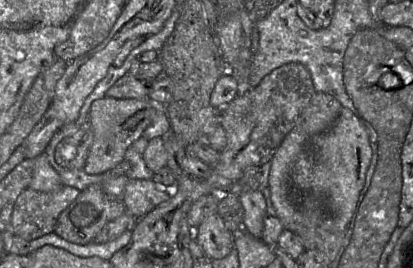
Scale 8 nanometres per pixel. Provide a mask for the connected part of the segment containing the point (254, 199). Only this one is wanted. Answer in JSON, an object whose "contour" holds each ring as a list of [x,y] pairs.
{"contour":[[[261,190],[241,191],[238,194],[243,208],[243,229],[255,238],[261,239],[266,201]]]}

